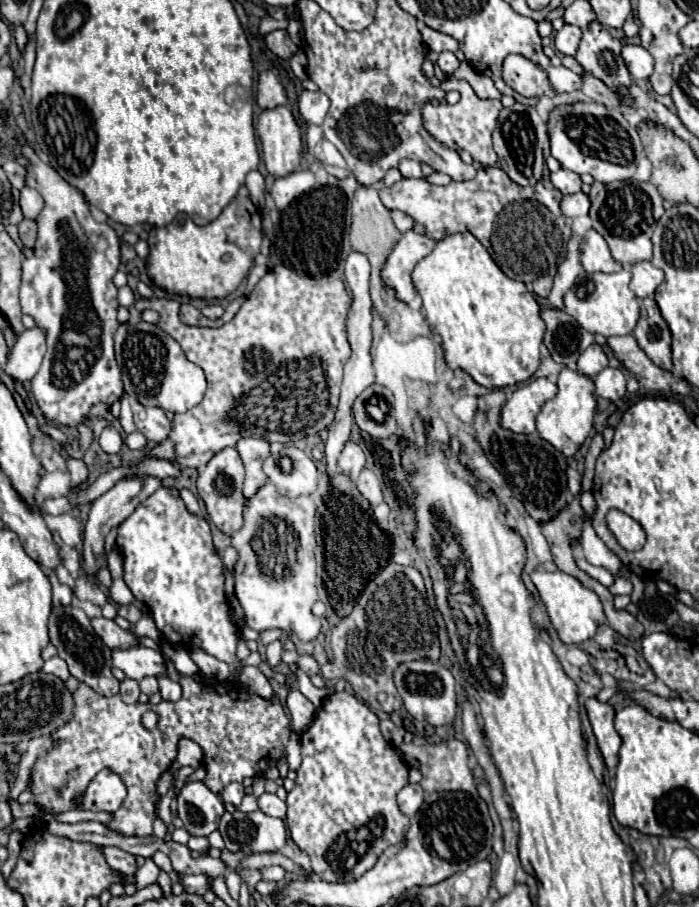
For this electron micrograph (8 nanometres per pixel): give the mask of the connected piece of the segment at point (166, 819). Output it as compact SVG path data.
M175 786L169 789L166 795L162 797L158 805L158 816L167 826L172 822L170 805L173 799L174 791Z

